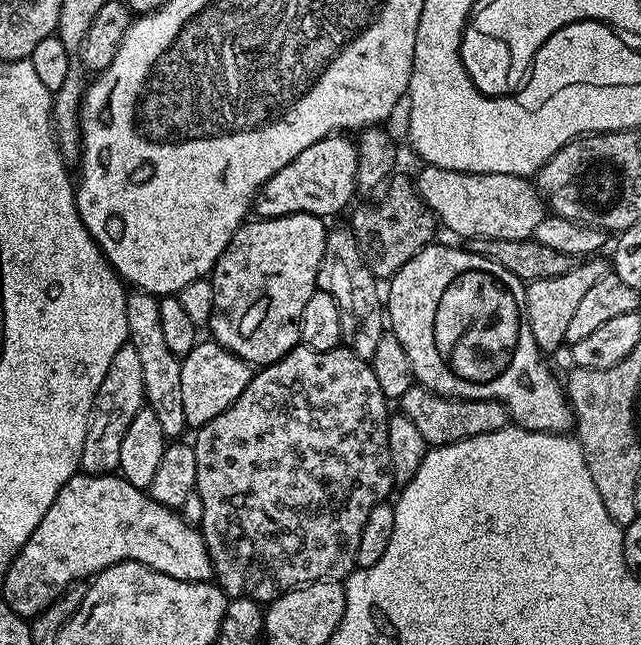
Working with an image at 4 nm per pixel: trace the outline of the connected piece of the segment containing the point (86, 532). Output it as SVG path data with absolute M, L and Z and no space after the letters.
M81 470L65 482L62 490L58 490L58 498L54 498L50 510L46 510L46 518L38 522L34 534L30 534L22 550L12 559L10 570L2 582L2 598L12 612L25 618L35 618L40 612L46 611L67 588L95 577L104 568L127 560L144 564L170 578L211 581L214 569L212 559L208 557L204 533L197 525L195 528L187 524L180 514L177 509L159 504L145 489L135 488L119 474L89 474Z

